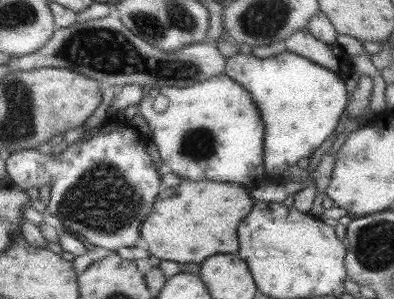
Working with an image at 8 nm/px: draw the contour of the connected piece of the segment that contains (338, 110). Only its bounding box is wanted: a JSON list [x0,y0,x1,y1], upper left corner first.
[224,51,350,183]

